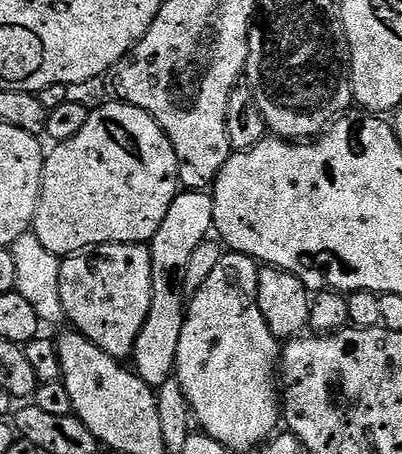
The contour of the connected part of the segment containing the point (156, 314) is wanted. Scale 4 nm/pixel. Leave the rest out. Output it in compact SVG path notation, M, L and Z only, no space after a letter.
M178 190L175 201L171 201L171 209L167 209L167 217L163 217L163 225L155 229L155 237L147 244L151 253L151 309L147 321L143 321L143 329L139 329L139 337L135 337L131 367L154 389L160 389L167 380L174 378L177 370L179 337L183 334L187 306L187 265L191 265L195 249L210 238L214 221L215 205L208 190Z

